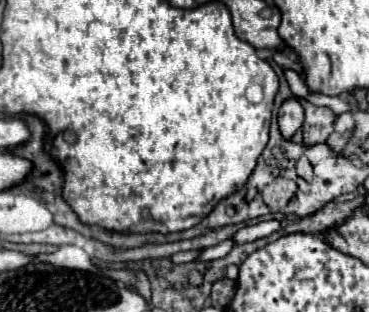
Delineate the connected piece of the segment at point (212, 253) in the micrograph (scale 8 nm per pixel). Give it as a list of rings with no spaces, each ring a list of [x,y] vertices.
[[[227,238],[225,242],[221,242],[221,244],[217,244],[217,246],[211,246],[211,248],[207,248],[203,254],[201,254],[201,258],[223,258],[223,256],[227,256],[229,254],[229,250],[233,248],[233,238]]]

